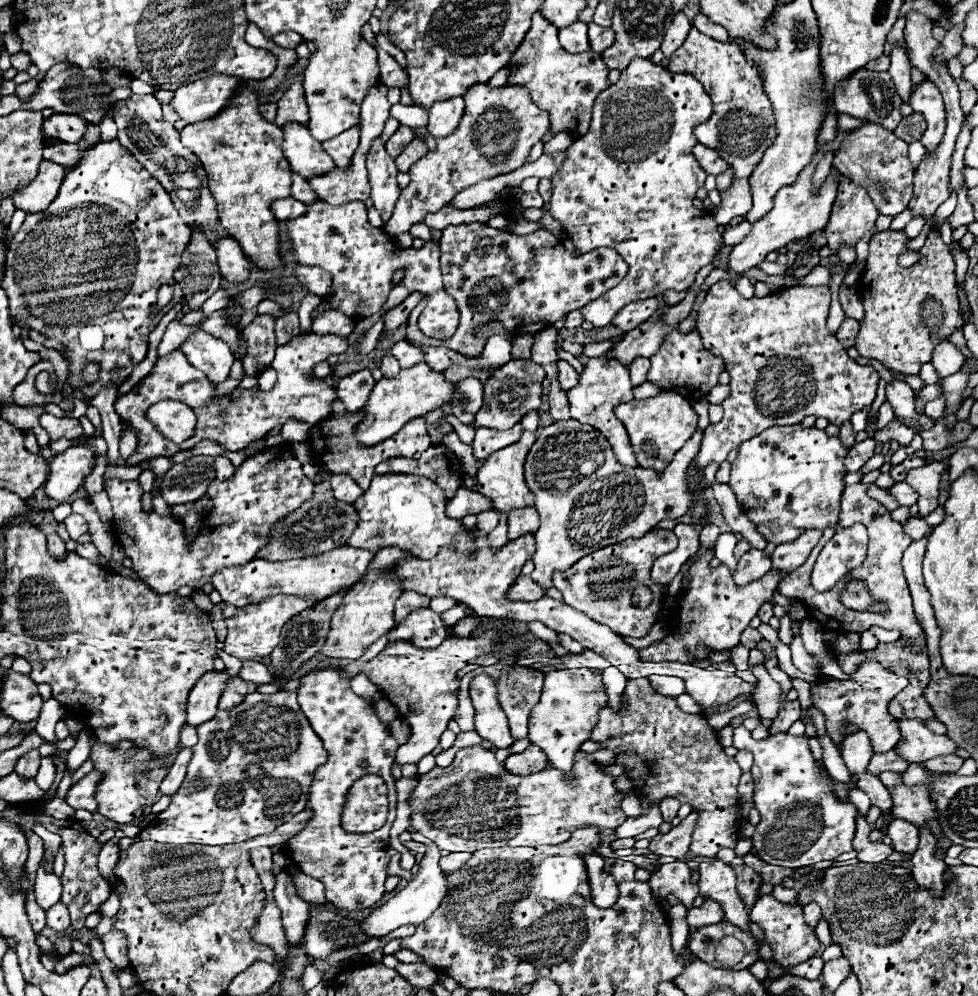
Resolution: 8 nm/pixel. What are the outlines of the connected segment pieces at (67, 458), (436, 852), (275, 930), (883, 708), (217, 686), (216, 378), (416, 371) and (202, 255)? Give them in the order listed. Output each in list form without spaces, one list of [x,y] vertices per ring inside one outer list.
[[[74,446],[62,454],[56,454],[50,462],[50,474],[44,486],[46,496],[56,502],[68,500],[90,474],[92,460],[94,454],[86,446]]]
[[[428,844],[426,846],[426,854],[424,858],[420,860],[420,870],[418,874],[406,884],[406,888],[402,888],[400,892],[396,892],[388,902],[384,902],[382,906],[378,906],[366,920],[362,920],[360,924],[360,930],[364,936],[372,936],[372,938],[382,938],[386,934],[390,934],[392,930],[404,926],[404,924],[422,924],[438,906],[440,902],[444,900],[448,888],[446,888],[446,876],[444,872],[440,870],[438,866],[438,860],[440,860],[440,854],[442,850],[436,846],[436,844]]]
[[[260,871],[259,877],[266,892],[266,904],[264,904],[264,910],[260,912],[254,928],[250,930],[250,936],[254,942],[258,944],[264,944],[264,946],[270,946],[274,952],[276,952],[276,962],[278,966],[286,960],[288,956],[288,942],[286,942],[286,936],[284,936],[284,928],[282,928],[282,920],[280,920],[280,912],[278,912],[278,906],[274,904],[274,886],[275,876],[273,871]]]
[[[866,660],[858,666],[856,672],[852,672],[848,676],[848,680],[836,680],[836,678],[822,676],[822,680],[816,682],[816,686],[812,688],[812,698],[814,698],[814,706],[826,718],[826,732],[836,746],[842,744],[844,736],[864,730],[870,738],[874,752],[888,752],[900,740],[898,720],[894,720],[888,714],[888,702],[902,688],[906,688],[906,684],[908,684],[906,676],[894,674],[894,672],[882,668],[874,660]]]
[[[208,672],[198,680],[194,690],[190,690],[188,700],[188,726],[200,726],[202,722],[216,716],[218,700],[222,694],[222,684],[228,680],[228,672]]]
[[[196,330],[182,342],[180,350],[186,354],[188,362],[194,368],[210,376],[210,382],[220,384],[228,378],[234,354],[226,342],[214,338],[204,330]]]
[[[424,360],[414,364],[412,368],[400,370],[400,374],[396,378],[382,378],[380,382],[376,382],[376,386],[370,394],[370,400],[364,408],[366,420],[358,426],[358,440],[362,440],[362,444],[366,444],[366,446],[374,446],[374,444],[394,436],[412,418],[424,416],[424,414],[452,402],[454,390],[456,390],[456,384],[446,382],[444,374],[432,370]]]
[[[200,228],[192,230],[190,242],[182,252],[182,264],[174,272],[174,280],[180,284],[186,304],[192,310],[198,310],[220,288],[222,276],[216,264],[216,252]]]

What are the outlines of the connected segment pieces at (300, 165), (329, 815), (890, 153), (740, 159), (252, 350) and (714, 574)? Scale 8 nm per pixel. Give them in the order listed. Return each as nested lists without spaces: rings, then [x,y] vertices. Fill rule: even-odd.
[[[286,124],[282,148],[292,166],[292,172],[300,174],[304,180],[328,174],[336,168],[322,144],[310,136],[306,126]]]
[[[324,668],[306,674],[298,690],[298,702],[302,712],[306,714],[312,730],[324,742],[328,752],[328,760],[324,766],[316,768],[314,780],[308,792],[306,808],[312,810],[312,818],[308,824],[294,836],[290,836],[286,844],[286,856],[308,876],[324,882],[326,900],[340,910],[354,912],[374,906],[384,896],[384,882],[388,878],[388,838],[390,828],[396,818],[396,790],[394,776],[390,766],[394,762],[394,754],[398,750],[398,742],[392,738],[386,724],[376,716],[372,702],[356,696],[350,688],[350,680],[346,680],[340,670]],[[378,774],[384,778],[388,786],[390,798],[390,818],[386,824],[376,830],[376,834],[346,834],[340,824],[342,808],[346,804],[346,794],[350,786],[366,776]]]
[[[864,122],[860,128],[848,132],[846,138],[842,140],[840,148],[834,152],[834,168],[842,176],[850,178],[854,184],[864,186],[868,190],[870,198],[874,200],[876,208],[880,210],[874,228],[856,244],[856,252],[858,252],[856,262],[864,262],[869,254],[871,238],[876,233],[887,230],[894,216],[900,214],[902,210],[906,210],[908,202],[912,198],[914,170],[908,160],[908,144],[904,140],[898,140],[892,132],[886,132],[886,128],[882,128],[880,124]]]
[[[696,28],[690,30],[682,48],[678,48],[674,56],[670,56],[666,68],[670,72],[694,76],[712,98],[712,116],[704,124],[696,126],[694,134],[700,144],[720,152],[720,158],[724,158],[734,170],[732,186],[722,192],[722,206],[712,210],[714,220],[718,220],[720,226],[728,226],[732,218],[746,216],[752,208],[748,178],[762,162],[766,148],[770,148],[778,136],[778,130],[774,126],[776,118],[772,104],[764,92],[760,68],[744,56],[744,50],[736,42],[718,42],[698,32]]]
[[[256,316],[242,330],[242,336],[248,342],[248,354],[242,360],[246,376],[258,376],[272,364],[276,352],[274,320],[274,316]]]
[[[810,530],[804,532],[798,540],[792,544],[782,544],[776,546],[772,554],[772,570],[764,574],[760,580],[752,582],[750,586],[736,586],[728,570],[728,566],[720,564],[718,568],[710,568],[710,561],[714,557],[714,550],[704,550],[699,548],[696,554],[696,562],[688,570],[690,586],[688,590],[678,598],[678,612],[674,622],[680,622],[680,612],[682,612],[682,622],[672,626],[670,636],[666,636],[662,642],[652,644],[646,650],[640,650],[640,656],[644,660],[660,662],[660,660],[682,660],[690,662],[696,654],[696,646],[702,642],[710,650],[732,650],[740,642],[740,634],[748,626],[748,622],[756,616],[758,608],[764,602],[770,602],[780,578],[786,576],[786,572],[792,572],[798,568],[812,552],[812,548],[818,544],[822,532],[820,530]]]

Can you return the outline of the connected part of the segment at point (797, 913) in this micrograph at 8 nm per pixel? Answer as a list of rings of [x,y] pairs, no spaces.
[[[760,896],[758,902],[754,904],[752,912],[750,912],[752,922],[756,922],[764,934],[766,934],[766,942],[772,946],[774,950],[774,958],[778,960],[780,966],[788,968],[788,966],[796,966],[800,962],[806,962],[818,948],[820,942],[814,934],[814,928],[810,928],[804,922],[802,916],[802,906],[790,906],[790,904],[782,904],[778,902],[774,896]]]

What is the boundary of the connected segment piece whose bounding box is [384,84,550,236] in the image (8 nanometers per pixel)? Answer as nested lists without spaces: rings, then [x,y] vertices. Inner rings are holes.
[[[478,84],[478,86],[472,86],[470,92],[464,94],[464,100],[466,100],[466,110],[464,110],[464,116],[462,116],[458,128],[450,136],[436,140],[436,144],[438,144],[436,150],[428,152],[424,158],[420,158],[410,168],[412,182],[402,190],[398,204],[394,208],[394,214],[392,214],[390,222],[384,226],[384,230],[388,234],[398,236],[402,232],[408,232],[410,226],[424,222],[426,214],[438,212],[440,208],[444,208],[462,188],[468,188],[468,186],[472,186],[480,180],[488,180],[488,178],[508,174],[508,172],[520,168],[526,162],[532,144],[540,142],[542,136],[548,132],[548,124],[550,124],[548,112],[542,112],[530,100],[530,94],[524,88],[504,88],[504,86],[490,88],[488,84]],[[492,126],[504,126],[506,130],[504,132],[492,132],[494,130]]]

